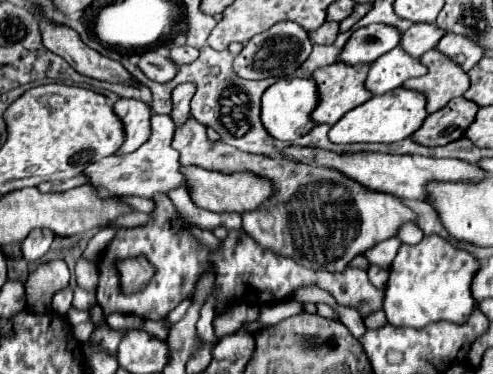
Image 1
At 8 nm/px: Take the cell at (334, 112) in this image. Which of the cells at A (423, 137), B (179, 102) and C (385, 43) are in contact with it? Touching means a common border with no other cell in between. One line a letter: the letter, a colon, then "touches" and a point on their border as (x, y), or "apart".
A: apart
B: apart
C: touches (353, 64)

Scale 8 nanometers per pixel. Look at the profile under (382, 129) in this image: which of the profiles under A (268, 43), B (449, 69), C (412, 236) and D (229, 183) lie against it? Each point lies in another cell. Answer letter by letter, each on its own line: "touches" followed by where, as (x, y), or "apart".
A: apart
B: touches (420, 91)
C: apart
D: apart

